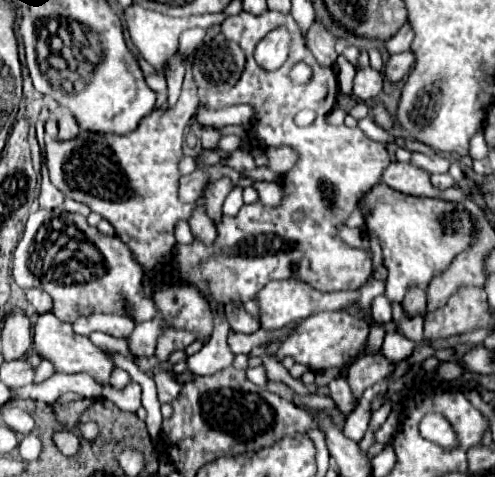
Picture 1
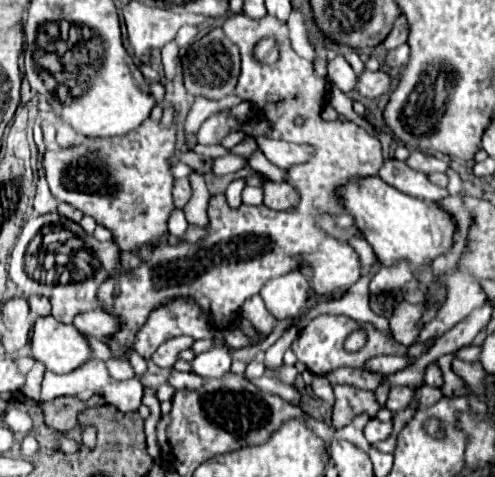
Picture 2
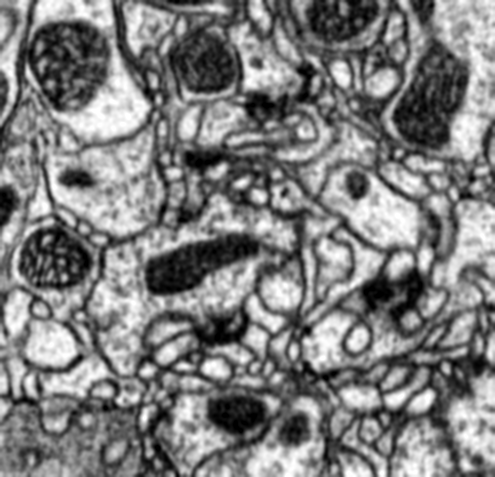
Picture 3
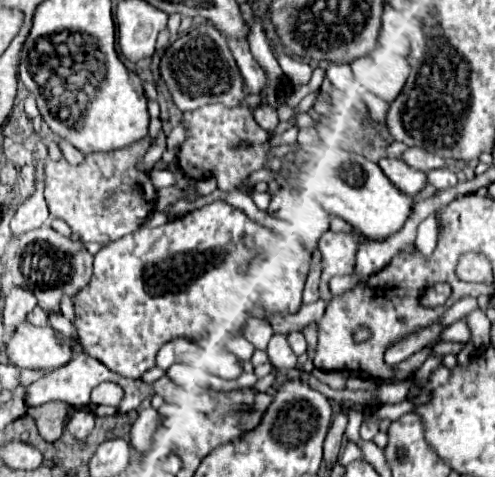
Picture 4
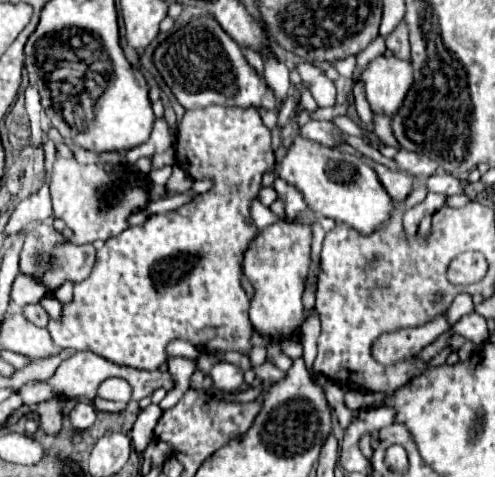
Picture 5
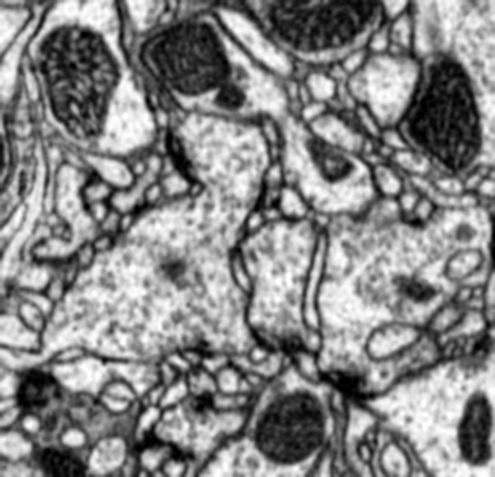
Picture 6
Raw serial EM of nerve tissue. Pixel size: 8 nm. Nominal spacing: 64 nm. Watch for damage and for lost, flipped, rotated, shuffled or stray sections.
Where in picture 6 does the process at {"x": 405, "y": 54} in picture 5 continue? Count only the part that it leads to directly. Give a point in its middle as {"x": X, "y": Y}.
{"x": 401, "y": 31}

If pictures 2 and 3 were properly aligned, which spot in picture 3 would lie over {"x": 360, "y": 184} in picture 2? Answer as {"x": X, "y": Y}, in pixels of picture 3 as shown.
{"x": 360, "y": 184}

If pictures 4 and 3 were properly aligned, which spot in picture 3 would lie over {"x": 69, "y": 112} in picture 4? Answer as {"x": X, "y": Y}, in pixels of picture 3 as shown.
{"x": 72, "y": 107}

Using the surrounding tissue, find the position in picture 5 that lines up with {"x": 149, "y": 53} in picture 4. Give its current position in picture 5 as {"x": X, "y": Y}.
{"x": 152, "y": 48}

